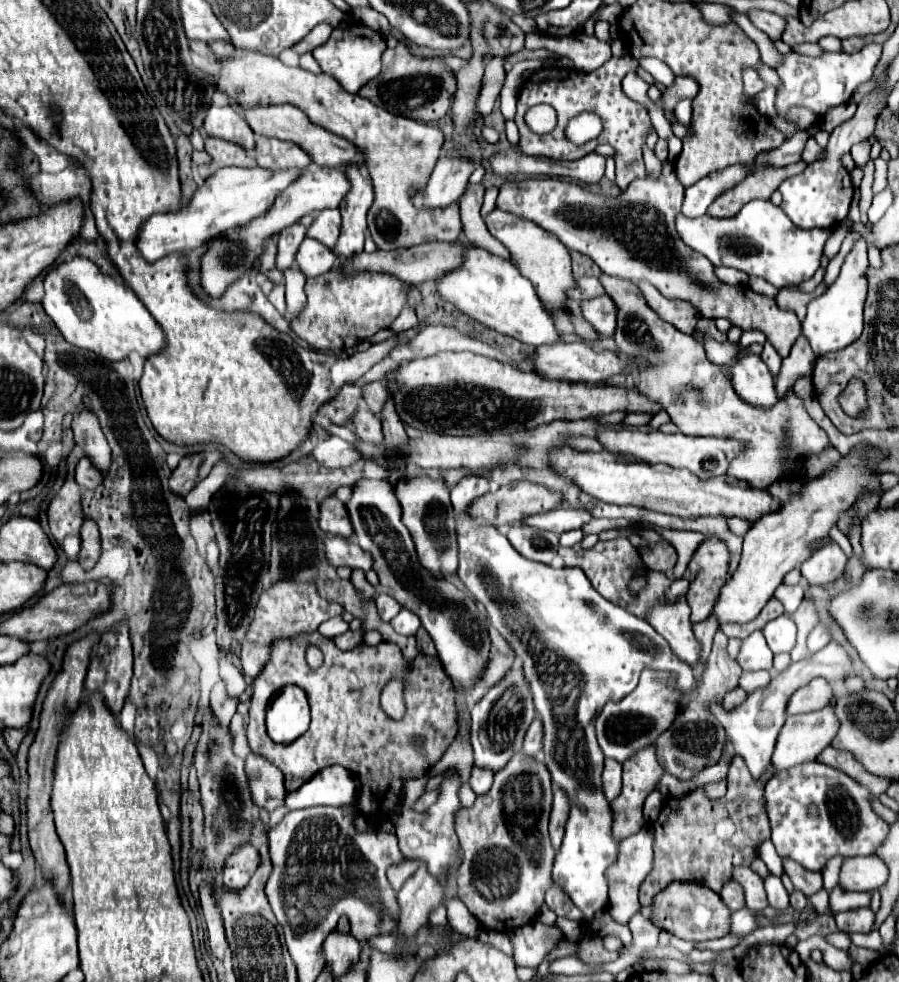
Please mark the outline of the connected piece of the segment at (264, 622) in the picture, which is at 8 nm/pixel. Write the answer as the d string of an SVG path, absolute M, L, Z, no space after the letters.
M277 580L269 588L261 592L257 602L255 618L247 630L243 648L241 648L241 666L245 676L255 678L269 658L269 644L277 636L293 636L299 632L315 632L319 624L325 620L343 614L343 606L335 602L327 602L317 594L317 584L309 582L293 582L293 580Z

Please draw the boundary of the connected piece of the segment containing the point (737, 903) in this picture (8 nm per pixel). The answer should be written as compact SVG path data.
M729 880L719 894L721 894L721 898L725 898L725 904L727 904L733 912L735 912L735 910L741 910L741 908L745 906L743 888L741 888L735 880Z

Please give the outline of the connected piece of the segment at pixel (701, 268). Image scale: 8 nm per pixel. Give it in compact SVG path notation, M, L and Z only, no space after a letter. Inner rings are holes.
M667 160L663 162L663 170L659 178L647 176L641 180L633 180L629 188L625 192L619 192L617 196L597 194L591 188L579 186L575 182L563 182L555 178L537 178L537 180L527 180L527 182L505 182L499 190L495 206L503 212L531 220L547 232L557 234L557 238L569 250L587 254L609 276L619 276L631 282L645 280L653 284L663 296L691 302L705 318L729 318L731 324L737 324L743 330L751 330L751 328L761 330L767 336L767 340L775 346L775 350L785 358L791 352L793 342L801 334L801 324L799 324L797 314L793 314L791 310L781 310L773 296L769 298L769 296L757 294L749 286L729 286L721 282L715 276L715 266L705 256L697 254L695 250L689 250L689 246L681 242L681 236L675 230L675 216L681 210L683 192L685 188L675 176L673 164Z

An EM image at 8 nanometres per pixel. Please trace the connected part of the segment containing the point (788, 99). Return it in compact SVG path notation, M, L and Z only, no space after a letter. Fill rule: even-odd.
M871 42L863 50L855 54L843 54L843 52L823 52L821 56L803 56L797 52L789 52L781 56L781 62L777 66L777 74L781 78L781 86L777 88L777 98L775 98L775 116L769 118L769 122L785 134L785 140L793 138L793 134L799 132L799 126L789 120L789 110L799 106L811 110L817 118L823 118L829 108L845 104L855 88L859 84L865 84L871 80L873 70L881 58L883 44Z

